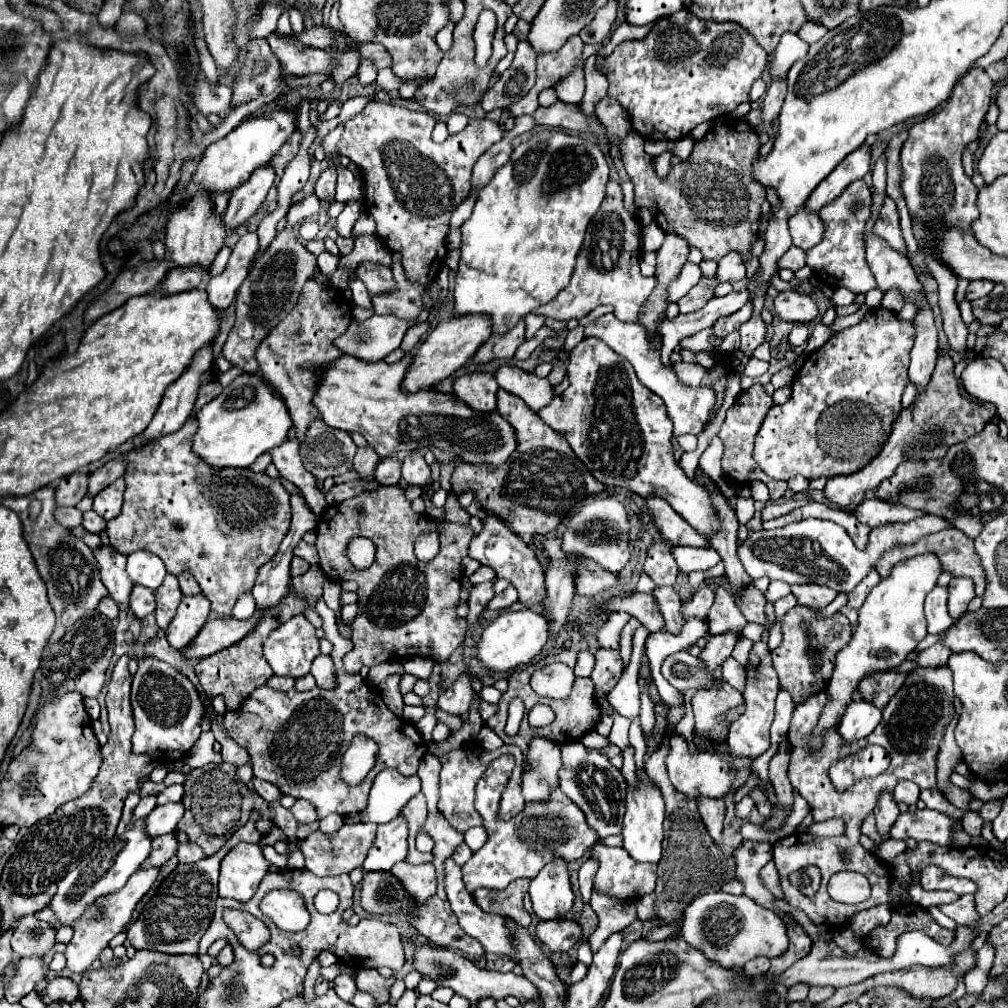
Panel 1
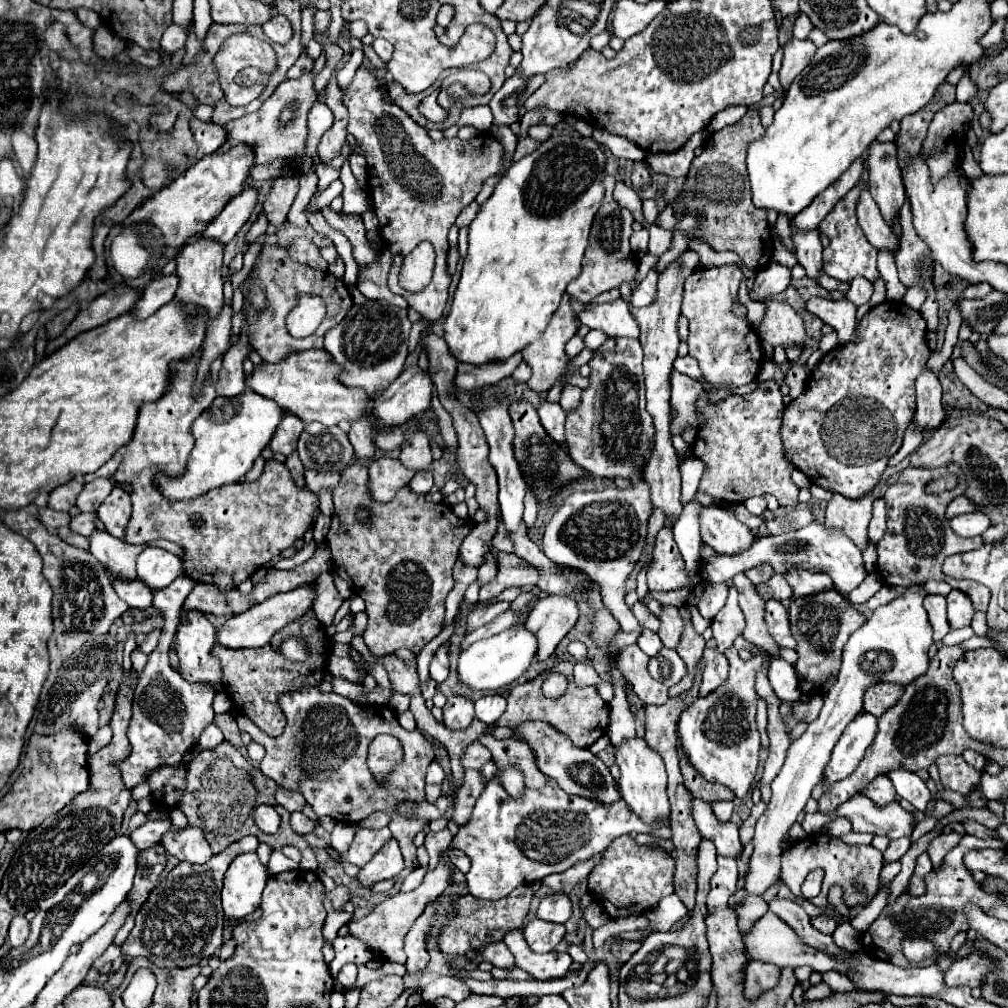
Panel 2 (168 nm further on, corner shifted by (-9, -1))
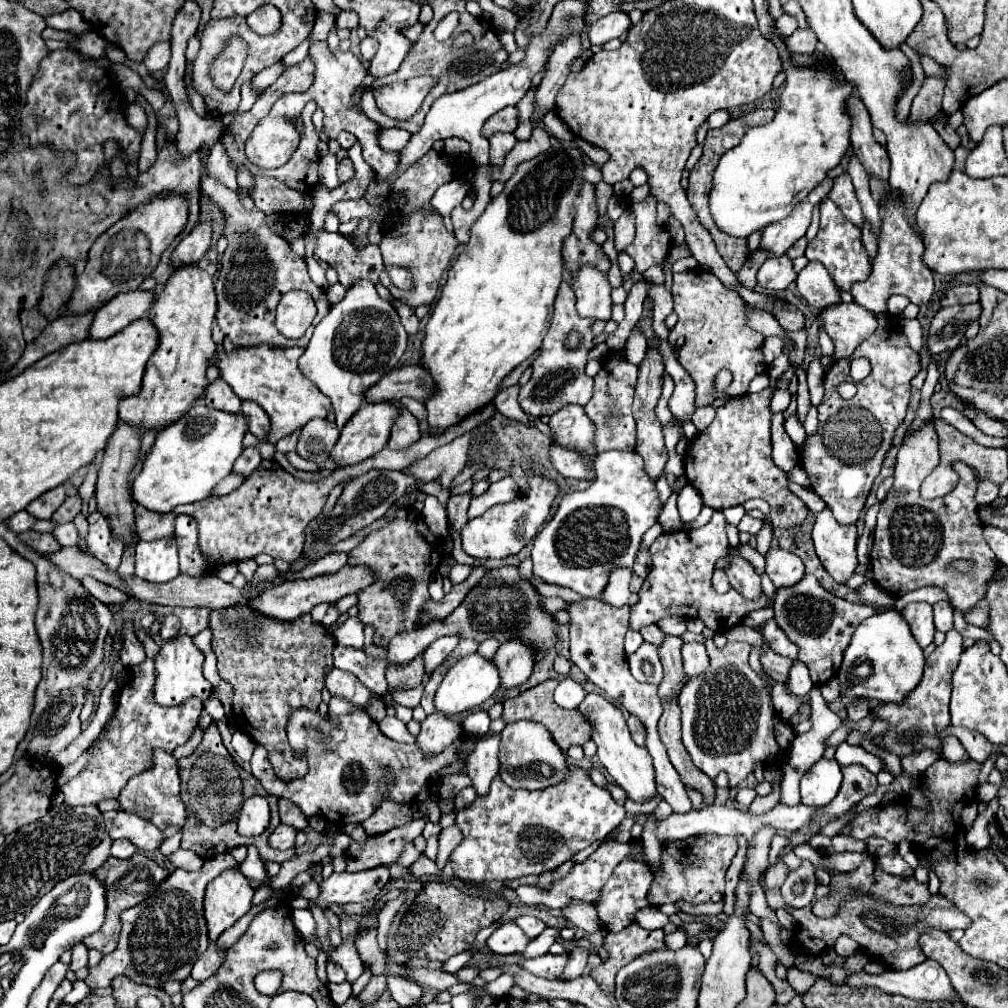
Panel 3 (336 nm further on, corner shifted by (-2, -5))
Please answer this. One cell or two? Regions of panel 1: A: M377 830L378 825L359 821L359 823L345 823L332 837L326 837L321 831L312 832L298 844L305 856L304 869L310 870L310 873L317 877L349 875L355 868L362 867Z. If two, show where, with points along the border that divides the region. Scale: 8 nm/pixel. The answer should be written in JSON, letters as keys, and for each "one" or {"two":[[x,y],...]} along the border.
{"A":"one"}

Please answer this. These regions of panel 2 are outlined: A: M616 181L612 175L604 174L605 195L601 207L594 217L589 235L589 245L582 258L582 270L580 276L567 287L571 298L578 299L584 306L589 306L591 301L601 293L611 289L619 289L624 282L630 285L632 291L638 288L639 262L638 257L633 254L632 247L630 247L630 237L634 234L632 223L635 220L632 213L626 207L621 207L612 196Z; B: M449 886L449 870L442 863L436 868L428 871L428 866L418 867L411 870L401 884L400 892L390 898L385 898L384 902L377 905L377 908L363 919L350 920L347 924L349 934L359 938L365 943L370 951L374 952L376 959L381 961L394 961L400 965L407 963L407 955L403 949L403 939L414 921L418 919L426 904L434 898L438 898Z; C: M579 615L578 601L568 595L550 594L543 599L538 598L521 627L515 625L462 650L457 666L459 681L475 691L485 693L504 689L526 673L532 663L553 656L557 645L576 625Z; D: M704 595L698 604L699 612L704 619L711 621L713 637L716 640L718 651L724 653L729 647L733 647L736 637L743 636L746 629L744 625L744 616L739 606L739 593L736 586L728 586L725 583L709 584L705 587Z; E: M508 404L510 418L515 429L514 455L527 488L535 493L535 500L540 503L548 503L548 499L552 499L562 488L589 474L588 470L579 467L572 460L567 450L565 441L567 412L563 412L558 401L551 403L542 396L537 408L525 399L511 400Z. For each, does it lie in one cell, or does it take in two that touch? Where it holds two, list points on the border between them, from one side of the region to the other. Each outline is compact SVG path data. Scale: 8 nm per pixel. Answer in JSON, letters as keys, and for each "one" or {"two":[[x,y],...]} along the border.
{"A":"one","B":{"two":[[427,870],[423,879],[414,890],[399,892]]},"C":{"two":[[524,623],[537,636],[537,660]]},"D":{"two":[[729,588],[725,603],[715,613],[711,621]]},"E":{"two":[[537,408],[536,412],[539,422],[546,433],[566,448]]}}

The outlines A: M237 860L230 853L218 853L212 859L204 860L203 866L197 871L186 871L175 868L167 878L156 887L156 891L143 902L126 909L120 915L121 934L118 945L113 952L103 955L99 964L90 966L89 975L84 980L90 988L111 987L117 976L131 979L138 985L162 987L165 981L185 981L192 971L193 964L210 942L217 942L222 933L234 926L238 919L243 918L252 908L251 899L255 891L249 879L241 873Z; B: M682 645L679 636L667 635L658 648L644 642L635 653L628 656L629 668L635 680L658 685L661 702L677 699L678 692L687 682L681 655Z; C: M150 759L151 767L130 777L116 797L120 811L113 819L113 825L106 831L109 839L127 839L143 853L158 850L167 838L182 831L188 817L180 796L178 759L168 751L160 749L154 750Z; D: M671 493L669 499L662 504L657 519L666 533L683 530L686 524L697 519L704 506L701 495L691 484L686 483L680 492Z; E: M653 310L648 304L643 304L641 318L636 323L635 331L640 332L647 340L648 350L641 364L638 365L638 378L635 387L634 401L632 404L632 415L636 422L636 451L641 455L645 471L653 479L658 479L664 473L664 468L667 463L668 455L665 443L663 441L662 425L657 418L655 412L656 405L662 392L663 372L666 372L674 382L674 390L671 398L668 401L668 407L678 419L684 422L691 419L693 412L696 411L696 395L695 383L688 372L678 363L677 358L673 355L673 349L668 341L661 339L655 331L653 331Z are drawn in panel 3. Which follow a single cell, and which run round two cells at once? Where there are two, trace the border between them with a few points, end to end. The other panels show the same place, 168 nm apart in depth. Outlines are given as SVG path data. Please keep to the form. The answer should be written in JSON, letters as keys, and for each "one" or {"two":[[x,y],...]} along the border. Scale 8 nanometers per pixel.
{"A":{"two":[[237,866],[223,870],[205,887],[202,910],[207,938],[210,941]]},"B":{"two":[[658,648],[657,654],[663,670],[662,678],[658,685]]},"C":{"two":[[120,811],[136,814],[153,823],[162,832],[164,840]]},"D":{"two":[[679,492],[677,494],[676,507],[680,519],[685,524]]},"E":{"two":[[649,349],[653,346],[661,355],[665,371]]}}

